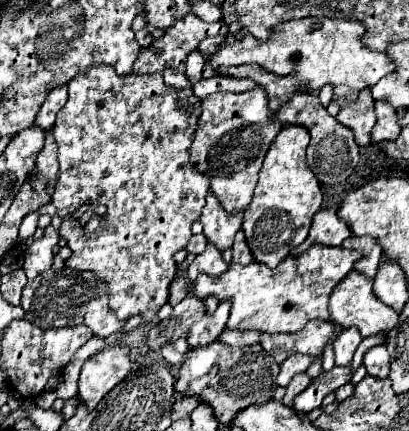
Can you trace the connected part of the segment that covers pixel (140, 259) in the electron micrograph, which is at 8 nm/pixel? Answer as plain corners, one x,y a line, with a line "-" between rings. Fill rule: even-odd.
89,67
89,69
81,71
77,77
71,79
71,83
69,83
69,99
67,99
65,107
57,113
57,121
55,121
55,127
53,127
55,141
57,141
57,147
59,147
59,165
61,165
57,183
49,185
45,179
37,179
37,177
31,179
31,185
37,187
37,191
49,193
51,203
55,205
57,215
61,217
59,235
67,239
67,247
71,249
71,257
65,261
65,265
71,267
71,269
77,269
77,271
91,271
95,275
95,279
107,283
107,289
109,289
109,307
117,313
119,319
131,319
135,315
141,315
143,323
151,323
157,317
157,311
169,299
169,283
173,281
173,277
177,273
173,255
179,249
183,249
187,245
187,241
191,239
191,235
193,235
191,233
191,225
195,221
199,221
201,209
205,205
205,197
209,193
209,179
201,171
197,171
193,167
193,163
189,161
189,147
193,143
193,133
197,129
199,115
201,115
201,99
195,97
193,89
175,89
175,87
169,87
169,85
165,85
161,73
151,73
151,75
131,73
127,77
121,77
121,75
117,75
113,71
113,67
-
85,203
105,205
107,211
105,211
105,223
101,223
97,227
97,237
95,237
95,231
91,235
81,237
81,249
83,251
79,251
79,227
83,227
83,225
81,225
79,219
69,219
69,215
75,213

